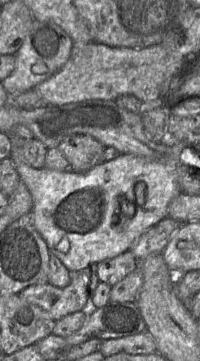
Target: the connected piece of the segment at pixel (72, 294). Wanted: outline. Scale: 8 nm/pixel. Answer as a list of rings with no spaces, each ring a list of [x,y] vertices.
[[[69,271],[71,281],[63,288],[50,283],[31,285],[18,295],[25,301],[41,307],[54,321],[89,307],[89,296],[83,272]]]

